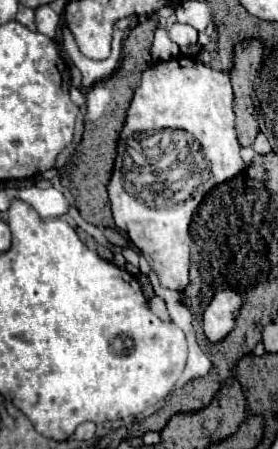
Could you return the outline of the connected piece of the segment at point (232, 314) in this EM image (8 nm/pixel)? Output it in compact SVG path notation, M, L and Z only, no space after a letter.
M220 283L220 287L216 287L214 297L210 299L202 315L204 335L210 343L222 341L236 327L242 303L242 295L234 287L230 287L230 283Z

